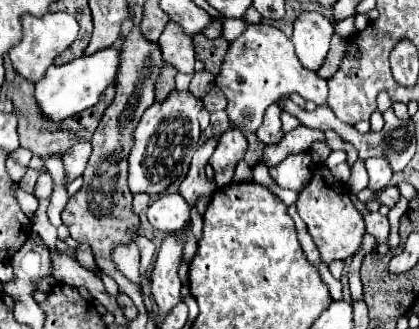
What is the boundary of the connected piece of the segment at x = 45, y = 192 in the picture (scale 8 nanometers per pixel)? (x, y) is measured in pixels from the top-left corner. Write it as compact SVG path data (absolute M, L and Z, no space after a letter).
M44 172L40 174L38 182L36 182L36 190L34 190L34 196L36 198L48 198L50 192L54 188L54 180L50 180L50 172Z

